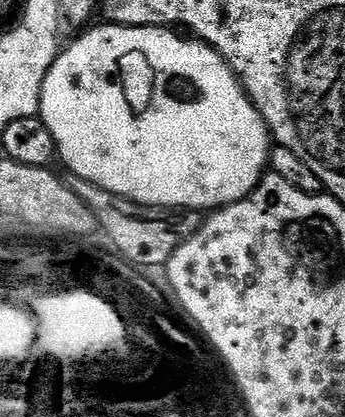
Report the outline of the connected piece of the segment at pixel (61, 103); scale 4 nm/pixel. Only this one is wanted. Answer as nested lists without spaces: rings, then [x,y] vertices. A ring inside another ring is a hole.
[[[100,24],[94,30],[86,29],[82,38],[77,38],[69,47],[62,49],[47,72],[41,89],[41,109],[39,116],[51,128],[60,161],[69,165],[70,175],[94,182],[99,188],[129,198],[144,206],[175,206],[183,210],[212,212],[220,207],[246,198],[261,181],[269,165],[271,135],[269,127],[261,118],[241,81],[233,75],[233,70],[225,63],[225,57],[196,37],[180,38],[180,33],[159,26],[114,26]]]

